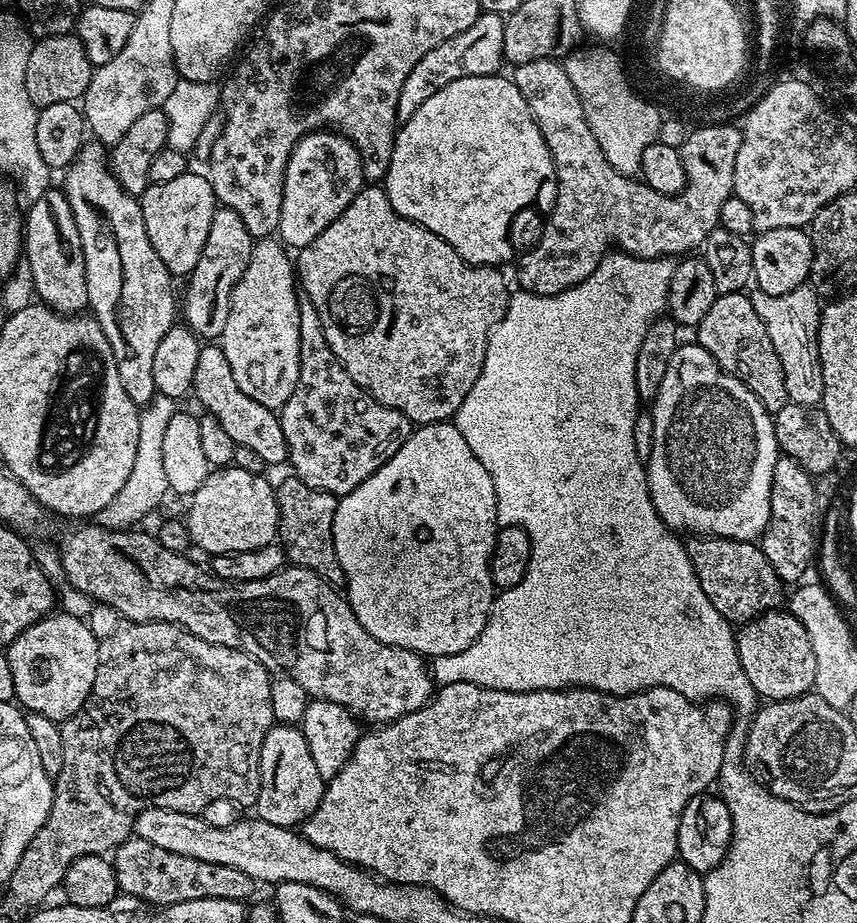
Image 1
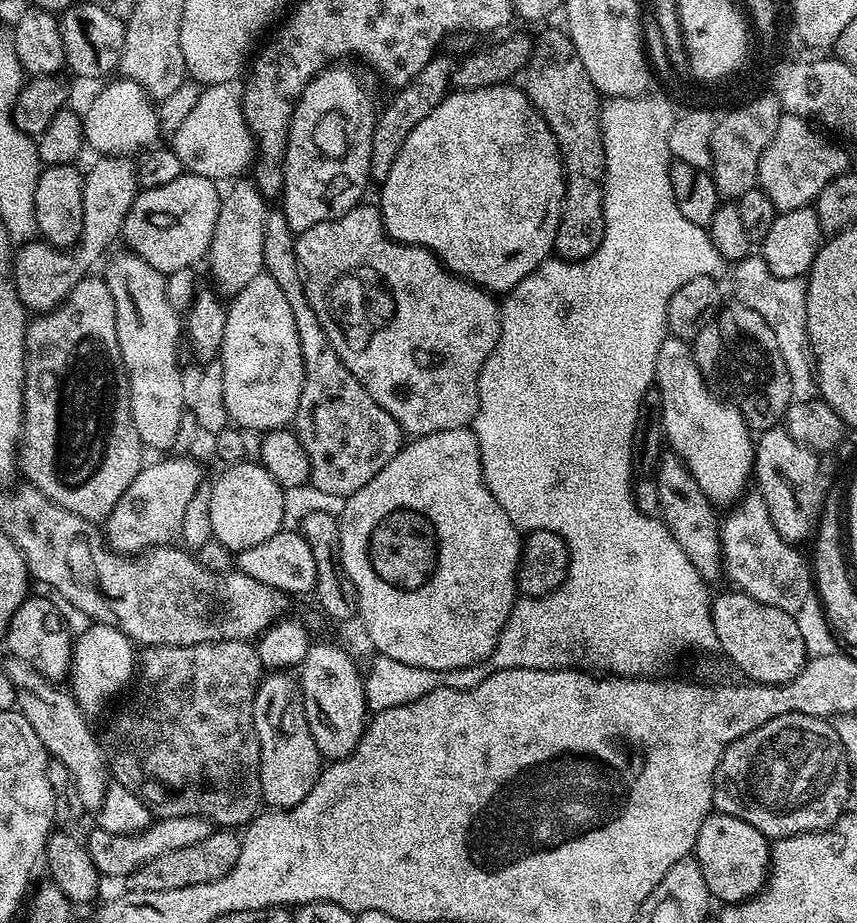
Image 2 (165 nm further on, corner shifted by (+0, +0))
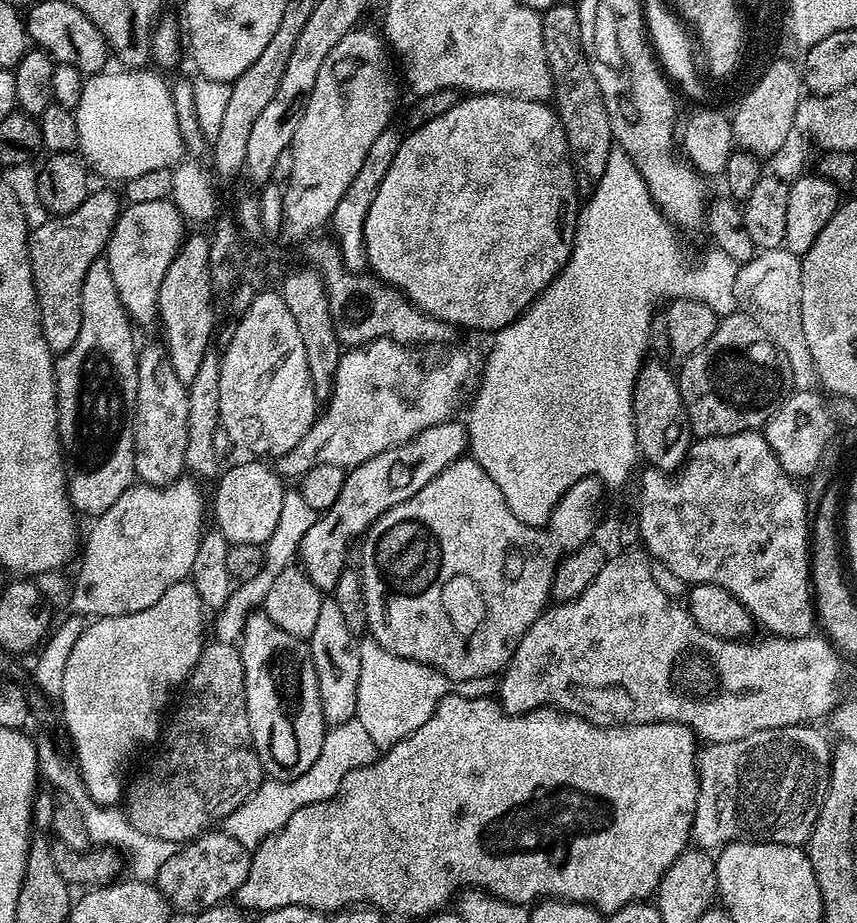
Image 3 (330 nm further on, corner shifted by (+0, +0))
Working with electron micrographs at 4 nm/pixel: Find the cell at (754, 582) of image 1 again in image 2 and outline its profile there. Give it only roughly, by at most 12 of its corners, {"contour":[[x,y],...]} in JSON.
{"contour":[[676,453],[654,471],[659,519],[705,582],[721,579],[714,505]]}

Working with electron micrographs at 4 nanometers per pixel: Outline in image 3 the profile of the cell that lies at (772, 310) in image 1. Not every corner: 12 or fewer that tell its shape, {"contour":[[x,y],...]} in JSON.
{"contour":[[766,248],[734,278],[739,311],[817,387],[802,331],[801,257]]}

